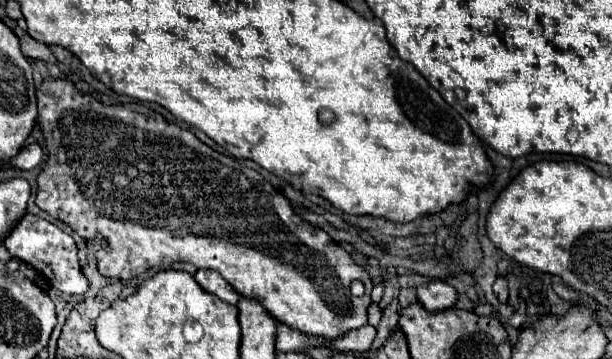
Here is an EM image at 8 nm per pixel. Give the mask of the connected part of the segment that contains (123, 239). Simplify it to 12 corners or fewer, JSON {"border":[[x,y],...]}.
{"border":[[37,88],[35,204],[103,276],[191,262],[305,334],[363,266],[143,104]]}

